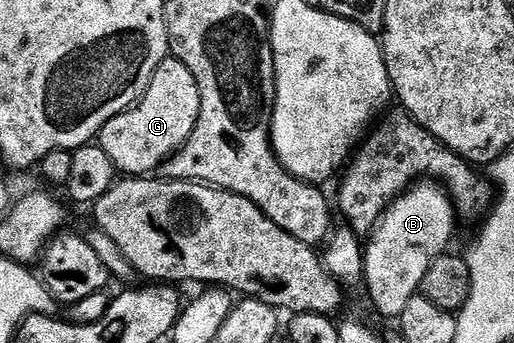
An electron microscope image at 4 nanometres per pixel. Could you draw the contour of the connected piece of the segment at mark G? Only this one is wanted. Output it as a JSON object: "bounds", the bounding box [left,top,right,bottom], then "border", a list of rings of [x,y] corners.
{"bounds":[98,57,200,176],"border":[[[166,57],[154,72],[146,92],[126,112],[102,127],[98,145],[124,176],[148,176],[159,171],[164,163],[183,146],[194,132],[200,115],[198,80],[182,60]]]}

